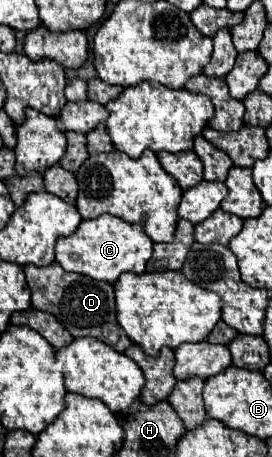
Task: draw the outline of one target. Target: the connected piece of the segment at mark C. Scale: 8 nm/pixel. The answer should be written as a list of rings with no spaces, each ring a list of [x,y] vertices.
[[[102,214],[94,220],[82,220],[70,236],[58,238],[56,242],[56,262],[66,272],[80,272],[108,284],[114,284],[122,272],[142,274],[150,256],[152,240],[142,232],[142,228],[112,214]]]

